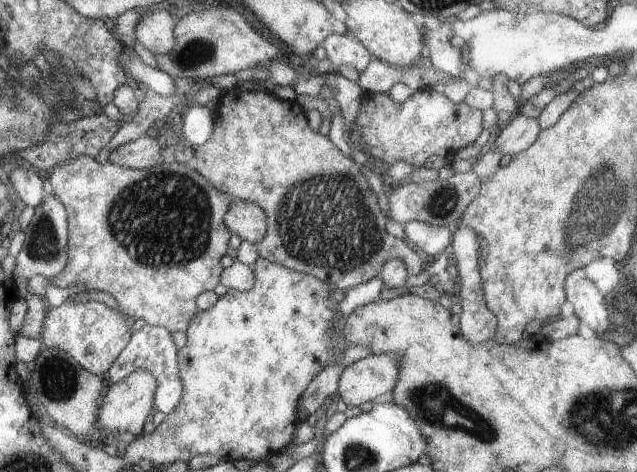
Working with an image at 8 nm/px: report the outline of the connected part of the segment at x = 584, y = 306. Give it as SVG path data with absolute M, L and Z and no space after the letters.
M583 267L572 270L564 281L564 293L574 315L595 334L605 335L611 328L610 309L595 284L585 276Z

